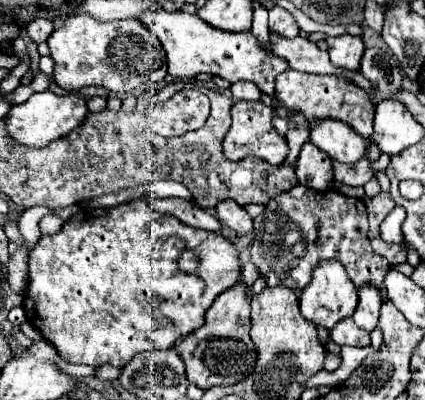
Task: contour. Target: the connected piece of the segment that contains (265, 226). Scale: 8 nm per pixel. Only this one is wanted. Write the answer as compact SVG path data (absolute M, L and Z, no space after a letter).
M296 184L292 190L288 190L288 192L284 192L284 194L276 194L268 204L266 204L266 208L264 208L264 212L260 214L260 216L256 216L254 218L254 242L252 242L252 262L256 264L256 268L258 268L258 272L260 272L260 276L264 276L264 280L266 280L266 286L286 286L286 288L292 288L292 290L302 290L302 288L306 288L308 286L308 276L318 268L318 264L322 262L322 260L338 260L344 268L346 268L346 272L348 272L348 278L354 282L354 286L356 288L362 288L362 286L374 286L374 288L382 288L384 286L384 278L386 278L386 274L388 274L388 268L390 268L390 264L388 262L384 262L384 258L380 258L374 250L372 250L372 246L370 246L370 242L368 242L368 220L366 220L366 204L362 202L362 200L358 200L358 198L350 198L350 196L346 196L346 194L342 194L340 190L326 190L326 192L318 192L318 190L308 190L306 186L302 186L302 184Z

